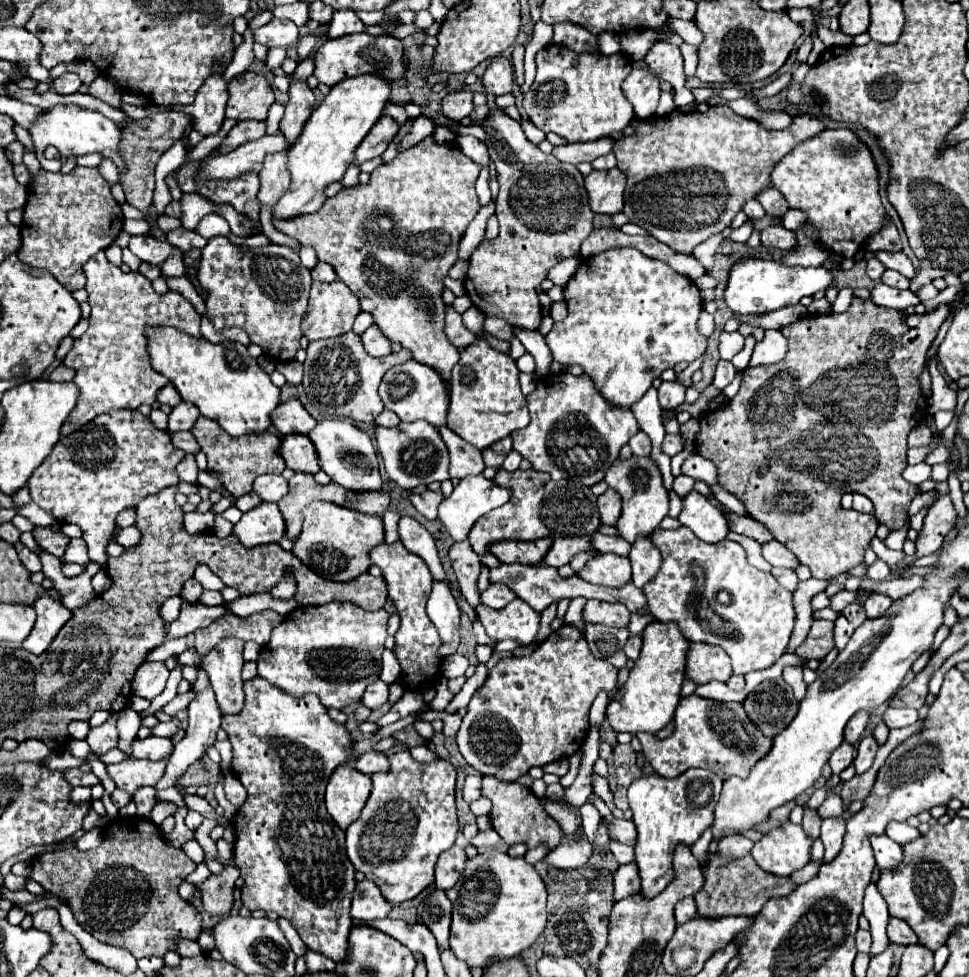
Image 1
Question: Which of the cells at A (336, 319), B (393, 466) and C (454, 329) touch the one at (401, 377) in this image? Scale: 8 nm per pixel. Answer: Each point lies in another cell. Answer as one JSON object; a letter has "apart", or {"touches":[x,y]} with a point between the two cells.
{"A":"apart","B":{"touches":[420,420]},"C":"apart"}

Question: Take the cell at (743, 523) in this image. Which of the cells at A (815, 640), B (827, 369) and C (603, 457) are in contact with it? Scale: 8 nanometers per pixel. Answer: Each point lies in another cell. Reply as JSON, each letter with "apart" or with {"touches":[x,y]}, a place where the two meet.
{"A":"apart","B":{"touches":[764,525]},"C":"apart"}

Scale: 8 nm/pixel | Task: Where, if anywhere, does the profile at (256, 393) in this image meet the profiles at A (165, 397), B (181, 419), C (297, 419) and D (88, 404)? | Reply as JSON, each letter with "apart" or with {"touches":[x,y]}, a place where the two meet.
{"A":{"touches":[176,390]},"B":{"touches":[194,405]},"C":{"touches":[273,412]},"D":{"touches":[148,345]}}

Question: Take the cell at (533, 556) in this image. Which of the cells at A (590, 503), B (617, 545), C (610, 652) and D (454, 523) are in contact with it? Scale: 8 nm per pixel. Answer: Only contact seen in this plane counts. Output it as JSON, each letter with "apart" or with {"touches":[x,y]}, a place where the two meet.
{"A":{"touches":[518,540]},"B":"apart","C":"apart","D":"apart"}

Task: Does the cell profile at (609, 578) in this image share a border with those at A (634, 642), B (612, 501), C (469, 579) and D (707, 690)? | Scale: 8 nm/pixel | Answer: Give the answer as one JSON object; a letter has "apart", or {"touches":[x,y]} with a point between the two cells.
{"A":"apart","B":"apart","C":"apart","D":"apart"}

